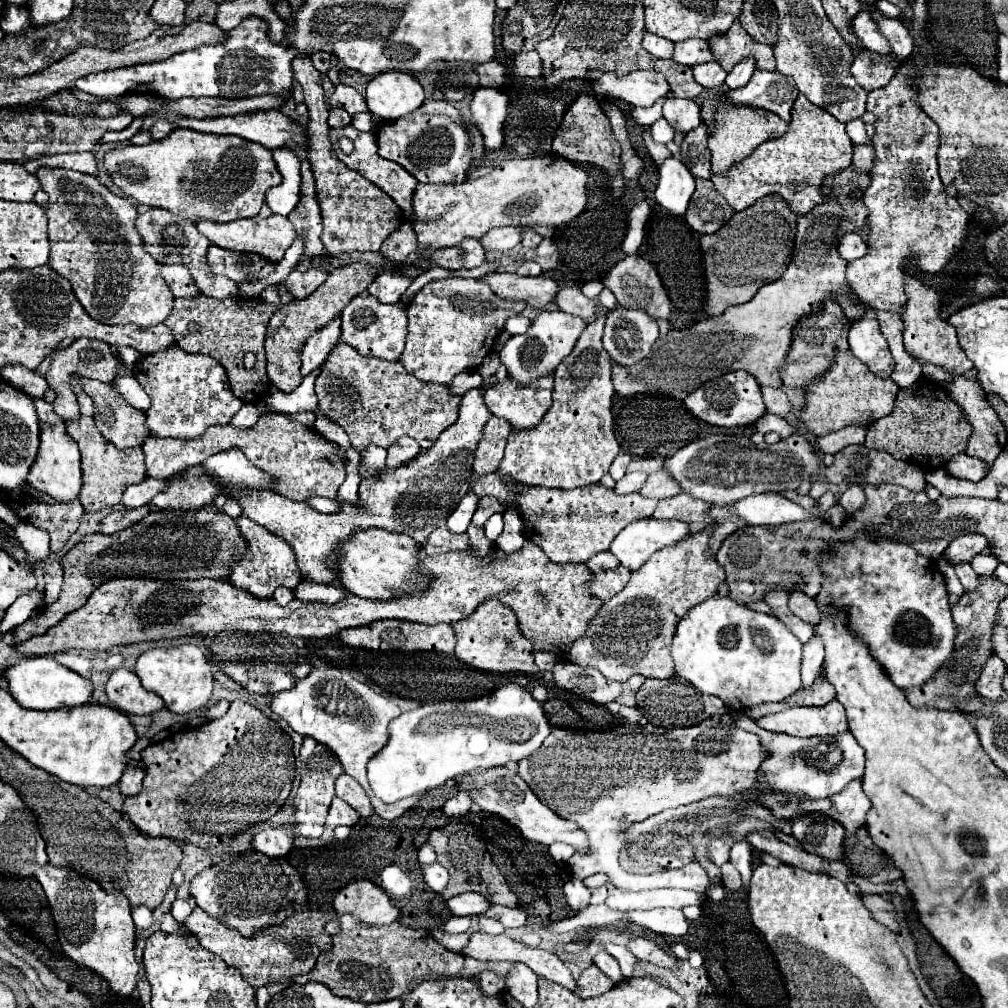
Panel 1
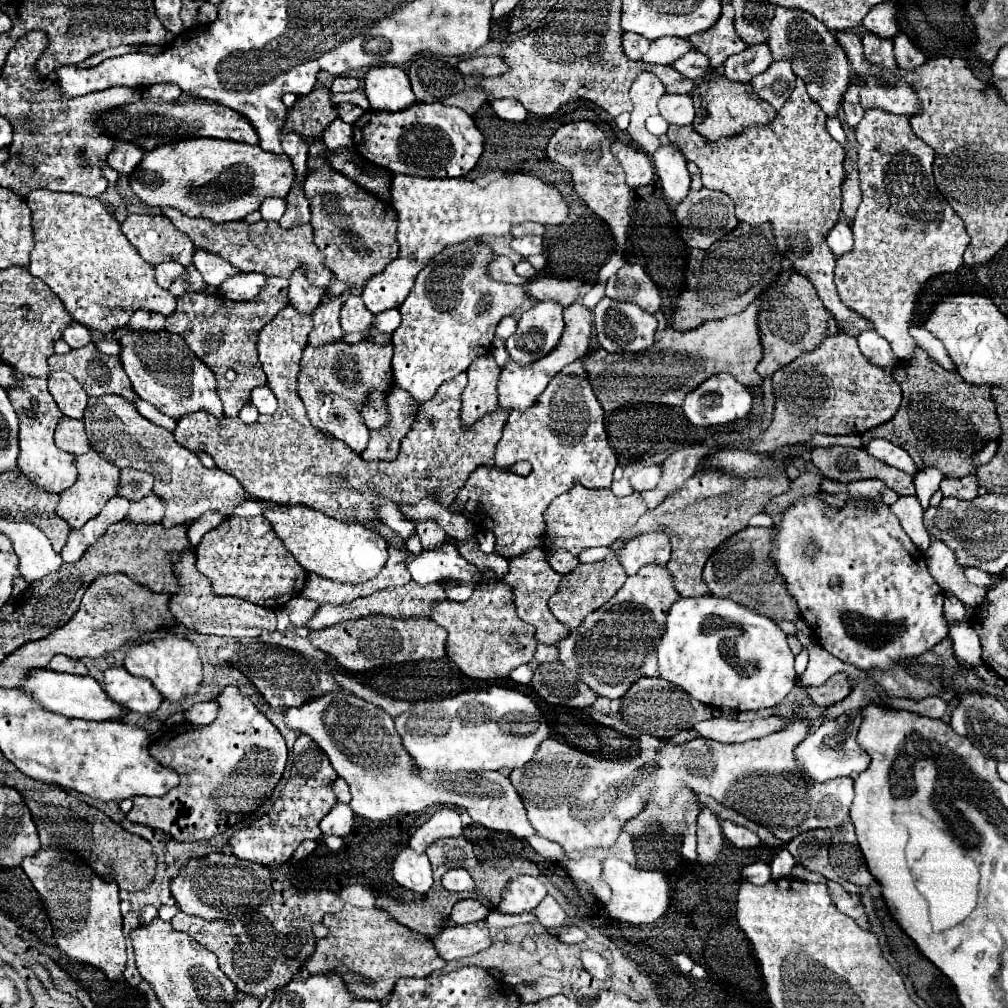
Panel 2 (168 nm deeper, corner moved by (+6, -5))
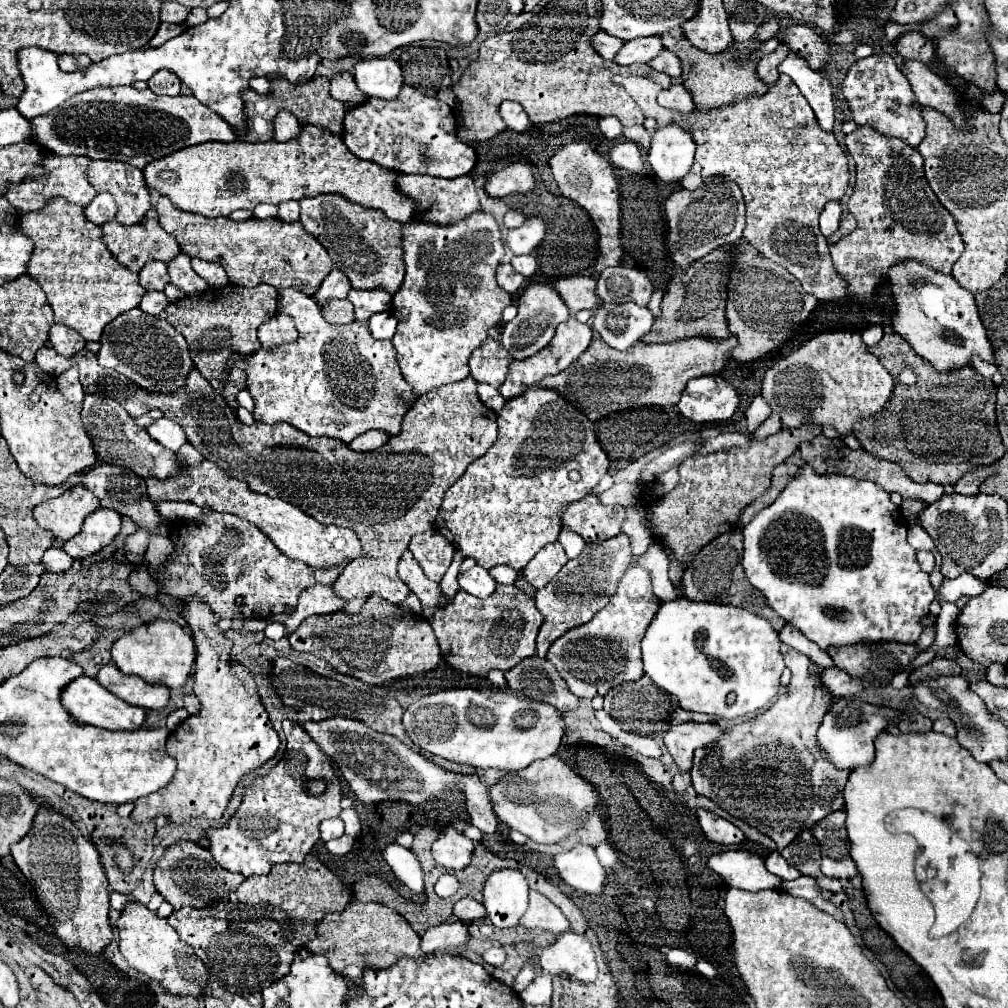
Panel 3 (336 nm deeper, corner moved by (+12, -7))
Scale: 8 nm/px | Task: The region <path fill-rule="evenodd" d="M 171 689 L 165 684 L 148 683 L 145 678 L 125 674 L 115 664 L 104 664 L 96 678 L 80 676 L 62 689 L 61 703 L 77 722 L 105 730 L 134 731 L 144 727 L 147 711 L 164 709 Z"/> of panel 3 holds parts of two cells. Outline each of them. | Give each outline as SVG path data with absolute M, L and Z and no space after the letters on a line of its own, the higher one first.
M104 664L96 676L102 686L130 705L149 710L164 709L170 698L170 688L161 683L148 683L145 678L125 674L115 664Z
M85 675L76 678L66 689L62 689L61 703L77 722L113 731L134 731L143 728L148 713L147 708L128 704L106 690L97 678Z

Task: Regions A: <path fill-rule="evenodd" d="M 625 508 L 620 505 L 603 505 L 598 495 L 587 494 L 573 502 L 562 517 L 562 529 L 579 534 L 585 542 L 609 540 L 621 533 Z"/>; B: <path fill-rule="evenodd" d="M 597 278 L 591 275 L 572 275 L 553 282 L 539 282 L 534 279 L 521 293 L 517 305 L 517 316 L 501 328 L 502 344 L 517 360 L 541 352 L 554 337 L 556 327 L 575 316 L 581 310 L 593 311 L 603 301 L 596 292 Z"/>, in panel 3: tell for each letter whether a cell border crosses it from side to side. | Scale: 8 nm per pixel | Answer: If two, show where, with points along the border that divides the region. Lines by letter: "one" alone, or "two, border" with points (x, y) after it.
A: one
B: two, border (552, 282), (553, 287), (564, 300), (571, 315)

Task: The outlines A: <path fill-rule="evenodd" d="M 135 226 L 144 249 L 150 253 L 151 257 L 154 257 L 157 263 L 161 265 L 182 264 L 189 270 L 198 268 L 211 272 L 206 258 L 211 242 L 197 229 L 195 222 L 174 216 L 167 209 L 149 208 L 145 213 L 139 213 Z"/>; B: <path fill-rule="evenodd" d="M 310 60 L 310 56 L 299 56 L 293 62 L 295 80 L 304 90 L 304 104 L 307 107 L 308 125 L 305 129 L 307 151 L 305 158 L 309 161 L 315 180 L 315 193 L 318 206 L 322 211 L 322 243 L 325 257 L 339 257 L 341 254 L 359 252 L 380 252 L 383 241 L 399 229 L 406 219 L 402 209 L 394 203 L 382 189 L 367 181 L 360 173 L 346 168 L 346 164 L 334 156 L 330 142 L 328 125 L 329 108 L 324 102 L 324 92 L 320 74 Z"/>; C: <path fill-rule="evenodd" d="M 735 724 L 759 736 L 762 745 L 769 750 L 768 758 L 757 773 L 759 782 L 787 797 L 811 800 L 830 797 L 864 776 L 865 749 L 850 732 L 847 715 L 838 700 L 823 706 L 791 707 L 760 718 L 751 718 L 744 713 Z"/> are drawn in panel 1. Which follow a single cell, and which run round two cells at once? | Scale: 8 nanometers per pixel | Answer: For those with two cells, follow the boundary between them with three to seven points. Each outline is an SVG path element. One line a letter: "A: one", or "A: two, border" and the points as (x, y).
A: one
B: one
C: two, border (755, 718), (760, 726), (771, 732), (783, 732), (800, 737), (826, 736), (848, 730)

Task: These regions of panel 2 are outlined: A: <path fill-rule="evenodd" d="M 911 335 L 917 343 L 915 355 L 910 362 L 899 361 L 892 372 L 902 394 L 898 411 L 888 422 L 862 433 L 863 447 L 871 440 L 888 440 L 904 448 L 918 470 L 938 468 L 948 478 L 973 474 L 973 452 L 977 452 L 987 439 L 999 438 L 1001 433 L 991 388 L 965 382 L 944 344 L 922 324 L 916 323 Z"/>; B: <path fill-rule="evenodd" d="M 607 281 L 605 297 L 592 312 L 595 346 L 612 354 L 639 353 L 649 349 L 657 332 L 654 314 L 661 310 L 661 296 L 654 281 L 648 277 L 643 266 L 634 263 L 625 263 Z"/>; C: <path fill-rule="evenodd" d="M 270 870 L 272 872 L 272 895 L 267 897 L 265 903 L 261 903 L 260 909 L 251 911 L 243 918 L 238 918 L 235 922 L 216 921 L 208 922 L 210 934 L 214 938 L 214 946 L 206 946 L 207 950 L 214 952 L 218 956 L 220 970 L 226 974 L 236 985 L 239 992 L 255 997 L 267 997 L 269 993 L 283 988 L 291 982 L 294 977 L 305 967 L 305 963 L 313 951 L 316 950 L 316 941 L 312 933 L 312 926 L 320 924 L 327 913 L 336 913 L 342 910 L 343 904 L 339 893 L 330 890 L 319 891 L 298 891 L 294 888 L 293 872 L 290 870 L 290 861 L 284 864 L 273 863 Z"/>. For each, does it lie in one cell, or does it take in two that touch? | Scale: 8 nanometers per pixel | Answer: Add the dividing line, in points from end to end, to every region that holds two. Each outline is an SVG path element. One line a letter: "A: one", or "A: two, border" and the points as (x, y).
A: two, border (917, 347), (945, 369), (955, 371)
B: two, border (605, 297), (620, 301), (631, 301), (653, 315)
C: one

